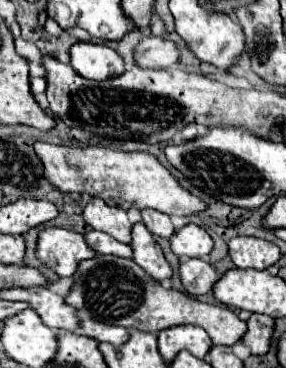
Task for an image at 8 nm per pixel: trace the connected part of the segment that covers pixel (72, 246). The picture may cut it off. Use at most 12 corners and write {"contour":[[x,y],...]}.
{"contour":[[76,231],[38,233],[36,257],[58,277],[96,253]]}

